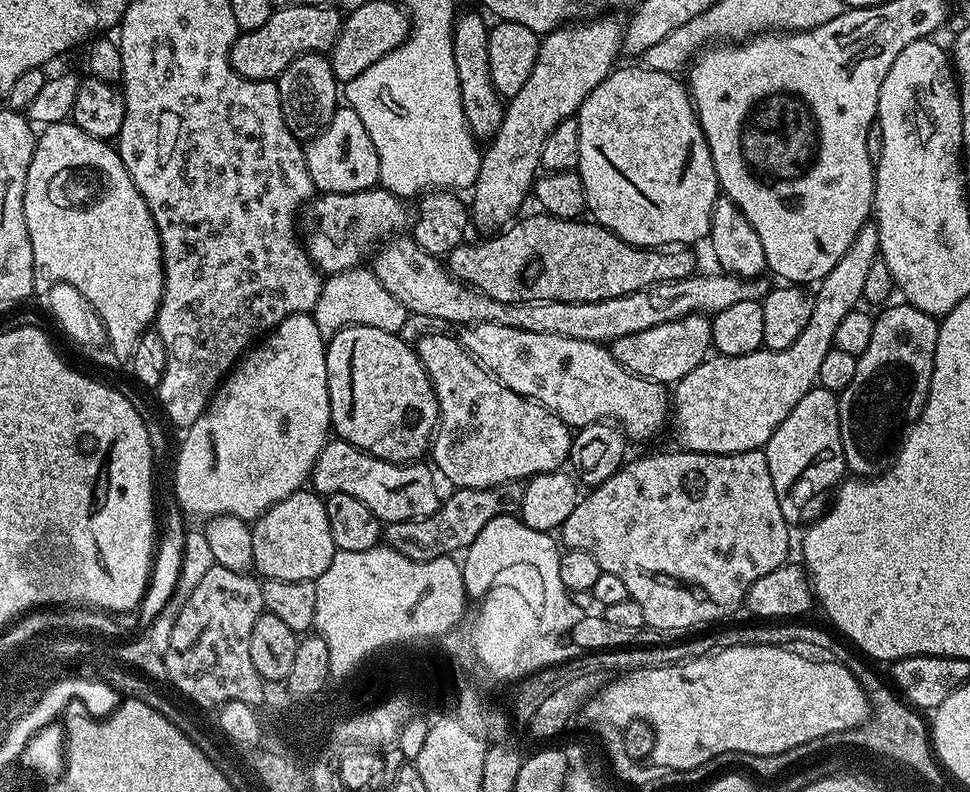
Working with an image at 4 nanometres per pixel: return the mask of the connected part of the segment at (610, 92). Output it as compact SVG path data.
M639 66L639 68L617 67L608 73L606 79L598 82L598 86L594 86L594 90L590 90L586 102L582 102L578 113L580 121L578 171L582 178L582 186L586 190L587 211L590 216L592 212L591 219L595 223L601 224L604 228L609 228L615 236L622 238L628 244L633 244L636 248L660 250L665 246L696 246L692 244L698 243L699 240L703 241L707 237L714 202L720 192L720 180L716 177L714 162L710 158L710 146L706 142L706 134L700 125L696 105L692 102L692 93L688 91L685 81L681 77L679 80L678 77L680 76L671 72L663 72L645 66Z

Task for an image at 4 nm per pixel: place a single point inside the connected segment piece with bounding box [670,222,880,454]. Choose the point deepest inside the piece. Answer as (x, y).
(727, 404)

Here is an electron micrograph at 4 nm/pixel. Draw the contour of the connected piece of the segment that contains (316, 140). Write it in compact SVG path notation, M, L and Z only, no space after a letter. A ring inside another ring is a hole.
M337 107L327 126L307 141L303 149L306 170L310 170L312 187L317 193L350 194L380 184L378 150L374 150L374 142L370 142L370 134L366 134L362 118L358 118L350 107Z

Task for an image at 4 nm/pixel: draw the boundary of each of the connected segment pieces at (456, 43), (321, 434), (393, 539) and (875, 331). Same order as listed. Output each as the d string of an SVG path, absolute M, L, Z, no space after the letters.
M464 10L457 15L456 25L452 28L452 45L454 46L454 67L458 69L460 79L464 117L477 141L487 142L502 126L506 104L490 78L490 50L488 49L490 24L489 21L483 20L485 17L479 11L477 12Z
M309 313L290 314L282 322L278 322L271 332L267 333L255 346L248 349L220 382L220 387L212 394L208 407L196 419L191 428L183 433L184 441L180 444L180 453L176 456L176 499L179 509L192 516L236 516L245 522L255 522L270 506L274 506L290 494L301 491L311 477L312 467L320 457L320 451L330 439L332 415L330 414L330 394L328 393L328 375L326 374L326 337L318 334L318 326Z
M518 480L502 482L489 488L456 488L453 496L443 501L440 509L426 518L397 524L385 523L382 540L385 545L414 560L430 560L463 553L482 534L486 522L499 516L516 516L522 506L524 484Z
M907 302L892 304L881 316L872 321L870 346L856 357L856 369L850 386L838 394L840 401L840 429L842 450L847 471L856 478L871 478L880 475L892 465L902 443L902 437L922 414L930 390L930 378L934 370L934 354L938 346L937 317L924 313Z

